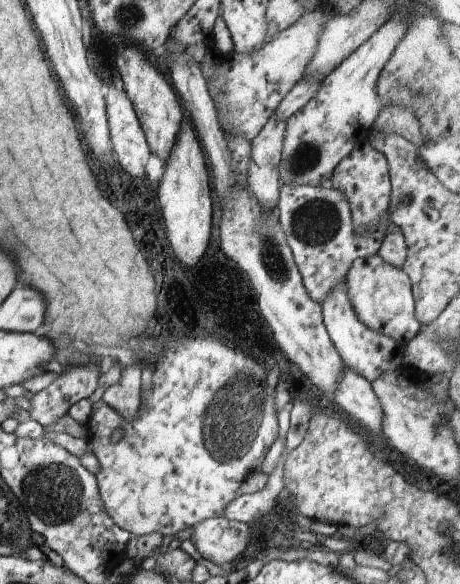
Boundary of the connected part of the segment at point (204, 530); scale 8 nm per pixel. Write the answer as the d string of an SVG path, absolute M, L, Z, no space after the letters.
M223 516L203 520L190 529L193 530L190 540L201 557L219 564L219 567L223 564L231 564L247 548L247 542L249 542L249 526L225 519Z

